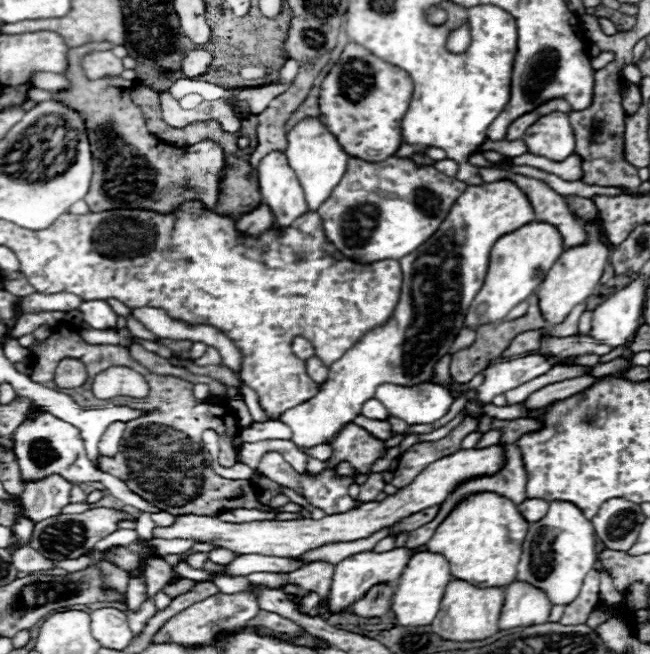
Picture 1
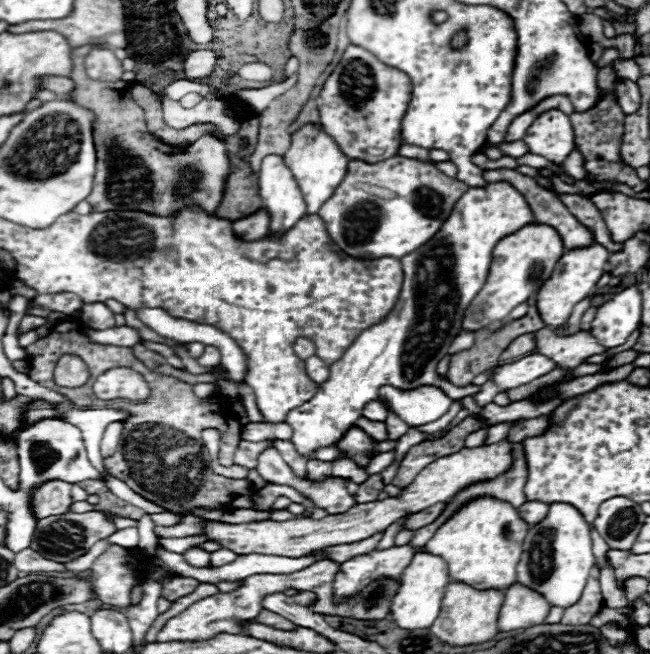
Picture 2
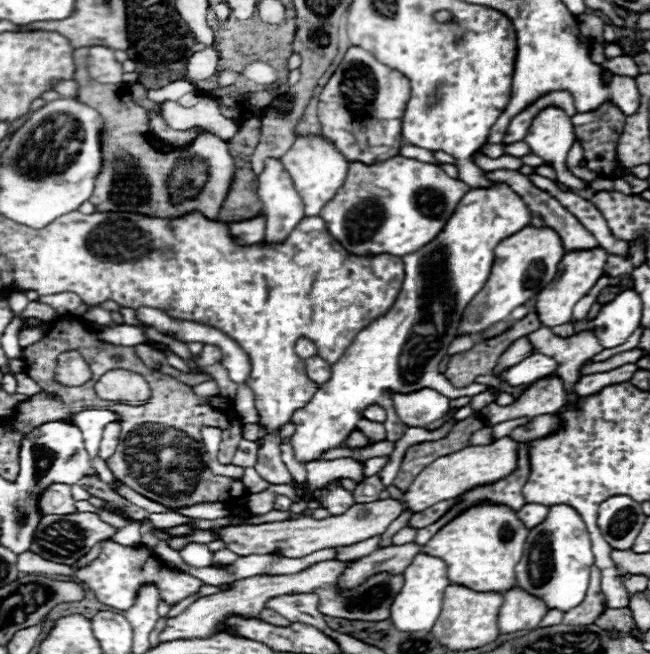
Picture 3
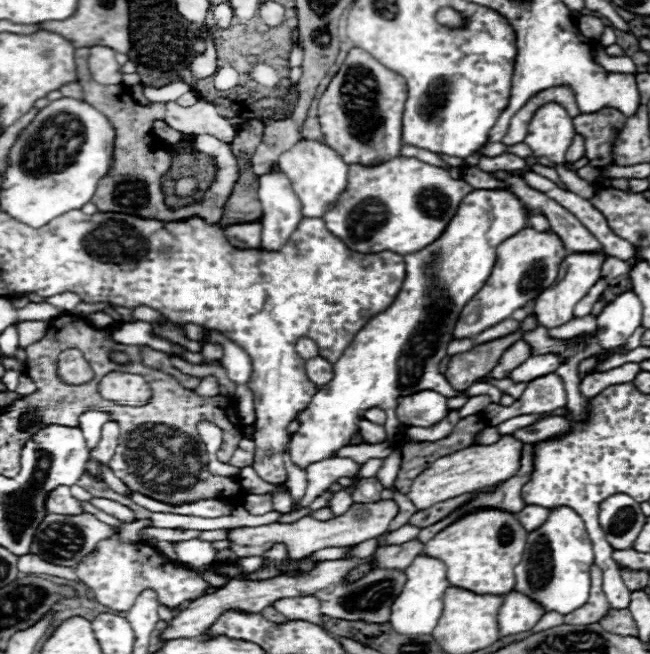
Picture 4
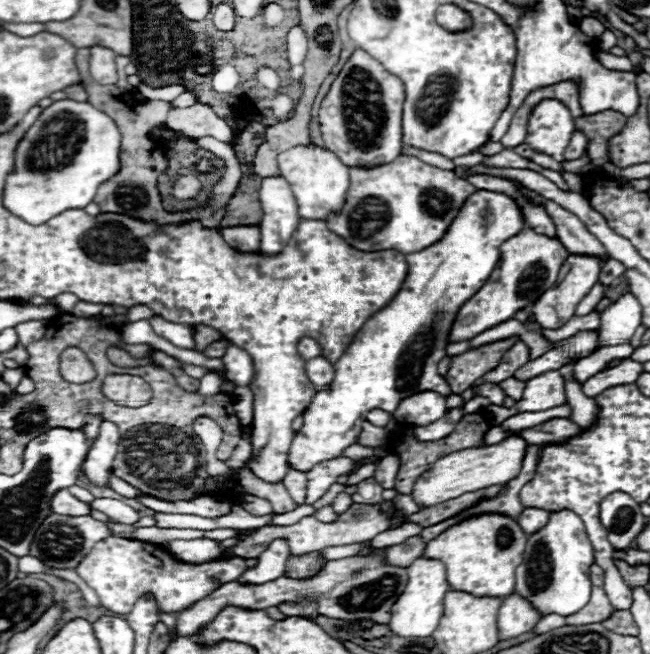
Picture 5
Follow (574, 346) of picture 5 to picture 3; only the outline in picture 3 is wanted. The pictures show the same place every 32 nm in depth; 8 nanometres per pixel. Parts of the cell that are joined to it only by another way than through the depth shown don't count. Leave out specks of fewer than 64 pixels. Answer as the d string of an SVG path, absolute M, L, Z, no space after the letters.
M532 354L526 360L522 360L520 364L508 368L502 374L502 380L510 382L512 386L530 384L530 382L534 382L534 380L538 380L542 376L552 374L556 368L558 368L558 362L554 358L544 356L544 354Z

